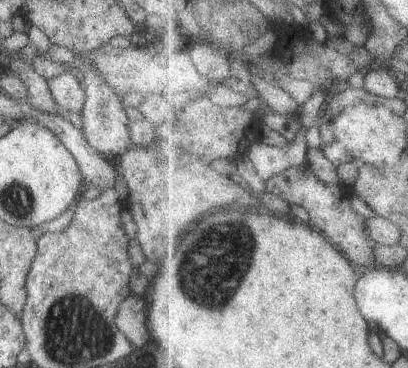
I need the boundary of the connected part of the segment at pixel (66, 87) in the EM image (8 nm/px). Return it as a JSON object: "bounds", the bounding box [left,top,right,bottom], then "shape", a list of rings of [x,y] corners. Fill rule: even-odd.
{"bounds":[48,70,86,114],"shape":[[[66,70],[48,81],[49,90],[55,103],[69,113],[81,114],[86,102],[86,95],[80,78]]]}

